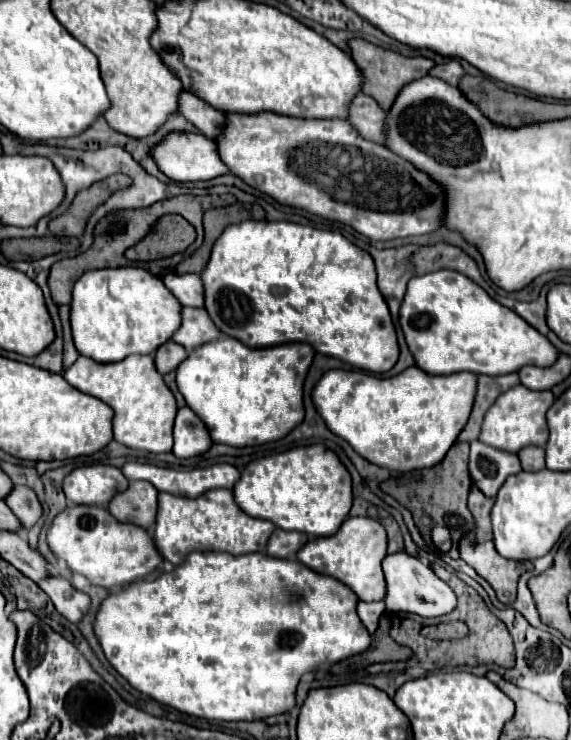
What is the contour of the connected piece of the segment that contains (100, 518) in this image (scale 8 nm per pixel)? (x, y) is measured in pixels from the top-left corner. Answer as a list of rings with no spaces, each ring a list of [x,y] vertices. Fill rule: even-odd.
[[[89,505],[67,507],[53,519],[47,531],[47,545],[53,551],[53,555],[57,559],[63,559],[73,573],[81,573],[83,577],[89,579],[89,583],[105,589],[133,583],[135,579],[141,579],[147,573],[151,573],[161,563],[161,557],[149,533],[141,527],[137,529],[133,525],[119,523],[117,519],[113,519],[113,515],[109,515],[105,507]],[[85,515],[95,519],[97,529],[81,527],[81,517]]]

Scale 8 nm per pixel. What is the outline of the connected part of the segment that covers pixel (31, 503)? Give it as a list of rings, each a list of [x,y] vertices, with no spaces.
[[[13,487],[13,491],[5,497],[5,503],[19,519],[19,523],[21,523],[19,533],[21,535],[27,533],[41,517],[41,505],[29,487]]]

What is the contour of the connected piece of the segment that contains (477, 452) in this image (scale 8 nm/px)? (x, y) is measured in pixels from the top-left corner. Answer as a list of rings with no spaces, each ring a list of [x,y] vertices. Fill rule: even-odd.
[[[473,441],[469,455],[469,471],[473,485],[477,485],[485,495],[495,497],[503,481],[509,475],[519,473],[521,465],[515,453],[483,447],[481,441]]]

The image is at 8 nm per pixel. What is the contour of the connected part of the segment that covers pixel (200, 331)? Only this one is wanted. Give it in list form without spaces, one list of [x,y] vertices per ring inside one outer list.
[[[183,307],[181,309],[183,323],[171,337],[175,343],[183,345],[187,353],[191,353],[195,347],[209,343],[217,339],[221,333],[217,327],[213,327],[213,321],[209,319],[205,309],[195,309],[195,307]]]

